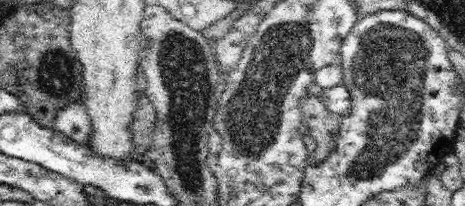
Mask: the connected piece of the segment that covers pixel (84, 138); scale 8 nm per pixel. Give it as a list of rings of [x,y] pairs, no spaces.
[[[84,102],[68,103],[62,111],[58,111],[52,127],[81,144],[89,145],[92,133],[92,122],[86,112]]]

